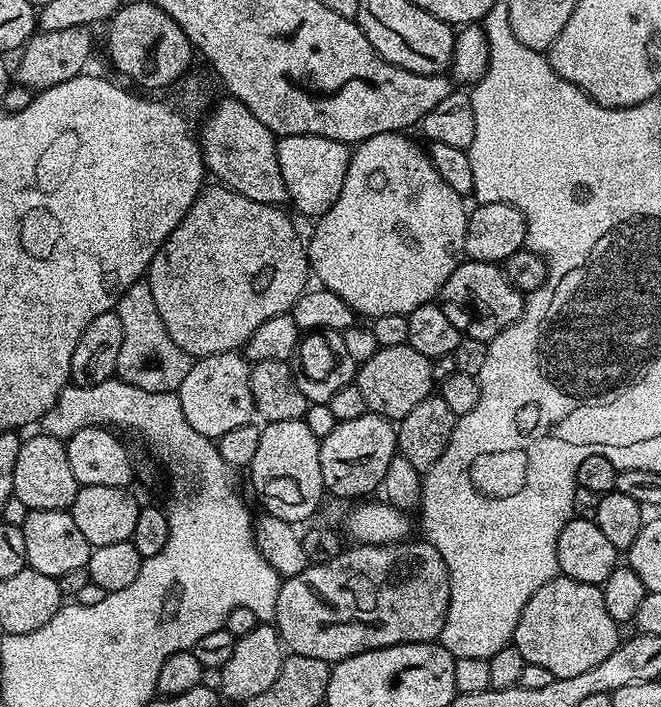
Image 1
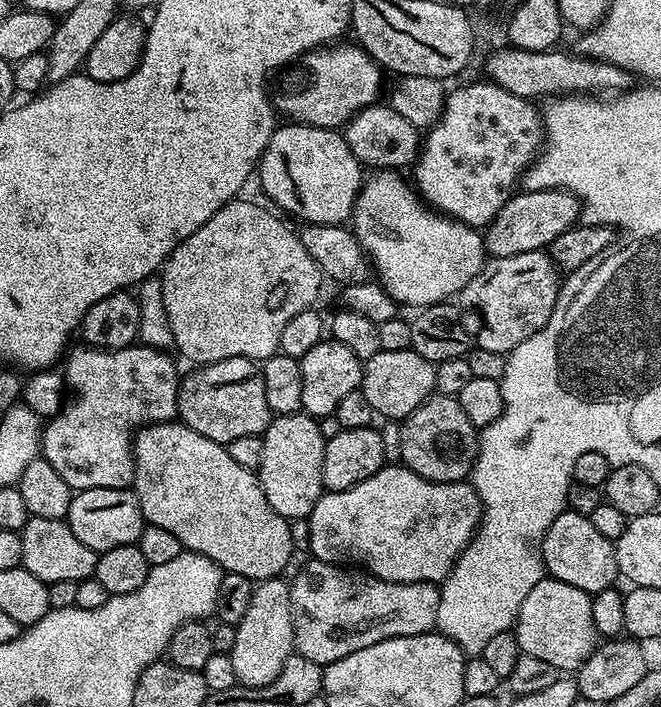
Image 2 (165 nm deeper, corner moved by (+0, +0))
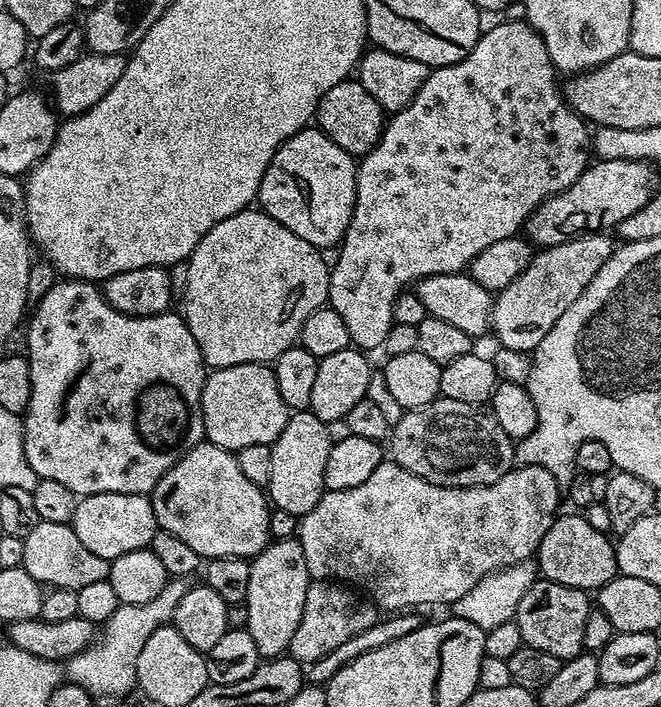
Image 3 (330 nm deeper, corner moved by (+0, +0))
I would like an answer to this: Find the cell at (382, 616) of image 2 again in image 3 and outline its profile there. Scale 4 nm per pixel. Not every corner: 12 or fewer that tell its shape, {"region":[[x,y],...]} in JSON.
{"region":[[312,580],[287,655],[307,666],[370,630],[376,605]]}

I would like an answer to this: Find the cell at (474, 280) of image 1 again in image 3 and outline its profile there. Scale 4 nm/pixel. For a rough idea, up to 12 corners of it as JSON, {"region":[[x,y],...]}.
{"region":[[608,234],[540,248],[495,293],[499,347],[531,353],[612,257]]}

